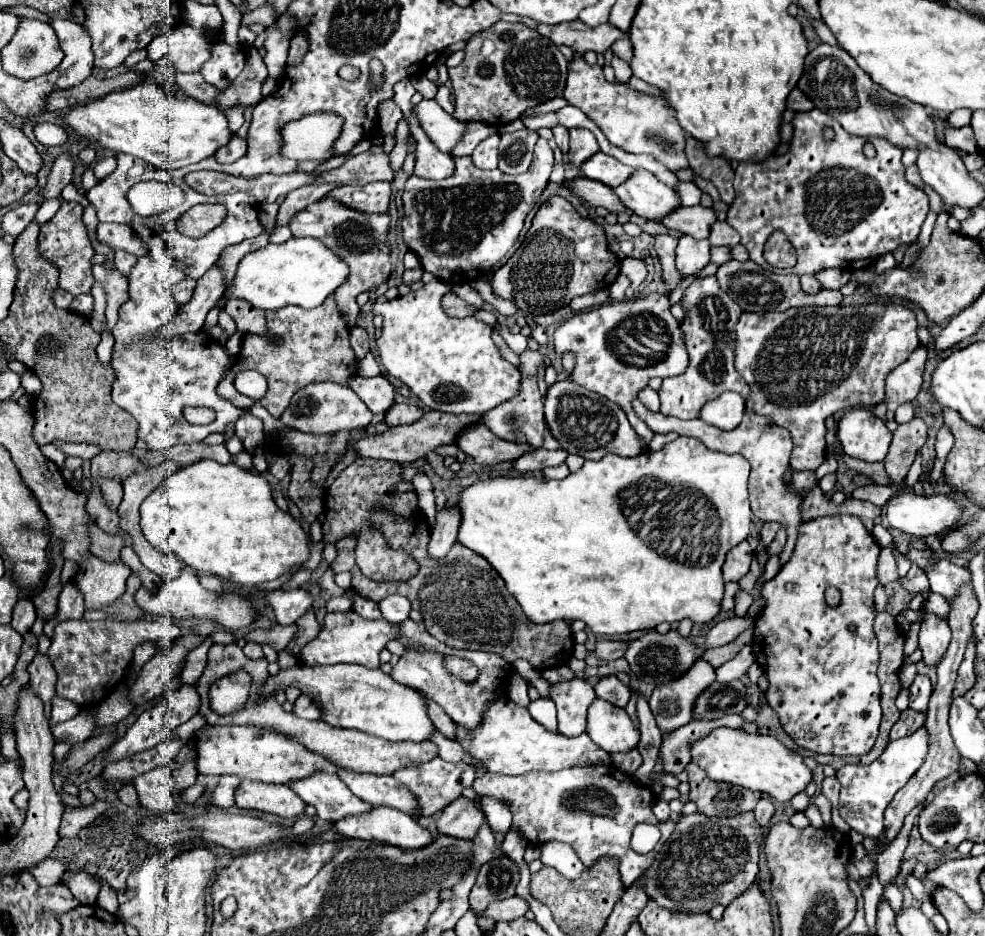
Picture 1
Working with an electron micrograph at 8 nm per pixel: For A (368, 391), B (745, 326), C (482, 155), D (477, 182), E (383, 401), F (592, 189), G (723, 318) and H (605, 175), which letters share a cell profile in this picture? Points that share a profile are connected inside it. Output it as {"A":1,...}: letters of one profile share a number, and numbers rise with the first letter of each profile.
{"A":1,"B":2,"C":3,"D":4,"E":1,"F":5,"G":6,"H":7}

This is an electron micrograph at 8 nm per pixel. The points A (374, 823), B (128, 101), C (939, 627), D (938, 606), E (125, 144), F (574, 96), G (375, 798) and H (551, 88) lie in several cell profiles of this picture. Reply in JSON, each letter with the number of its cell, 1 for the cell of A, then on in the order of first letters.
{"A":1,"B":2,"C":3,"D":4,"E":2,"F":5,"G":6,"H":7}

